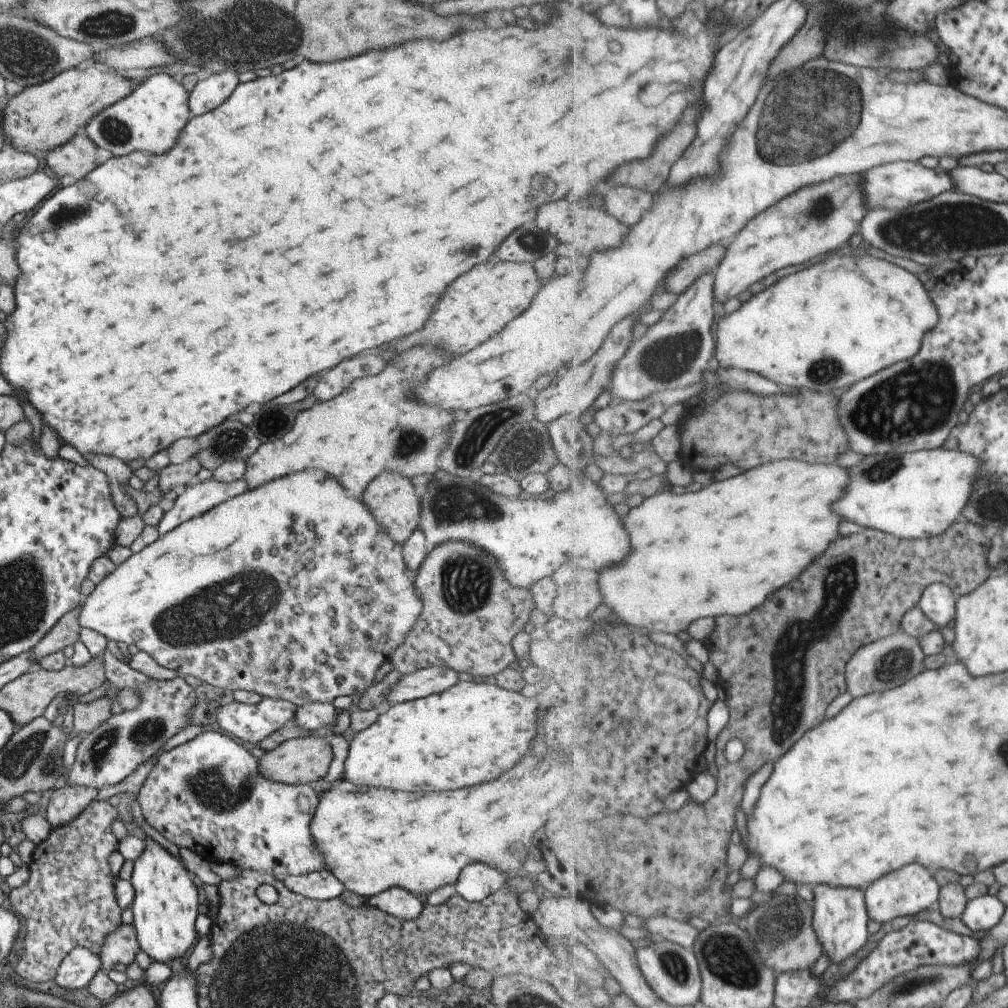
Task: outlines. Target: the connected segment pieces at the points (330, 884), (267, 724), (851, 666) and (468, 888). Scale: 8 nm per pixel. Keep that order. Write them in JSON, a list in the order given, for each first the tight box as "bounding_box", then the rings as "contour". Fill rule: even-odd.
[{"bounding_box":[281,869,343,900],"contour":[[[325,869],[304,875],[284,876],[281,885],[291,892],[315,900],[337,898],[343,890],[342,884]]]},{"bounding_box":[216,697,296,744],"contour":[[[261,697],[257,704],[232,701],[220,707],[216,722],[238,742],[257,744],[285,723],[293,722],[296,705],[286,700]]]},{"bounding_box":[845,630,925,698],"contour":[[[902,630],[884,639],[867,642],[847,664],[845,671],[847,690],[853,698],[857,698],[897,688],[925,670],[925,655],[921,640]]]},{"bounding_box":[453,863,510,903],"contour":[[[469,863],[461,870],[453,886],[461,898],[476,903],[503,888],[503,883],[510,877],[486,864]]]}]

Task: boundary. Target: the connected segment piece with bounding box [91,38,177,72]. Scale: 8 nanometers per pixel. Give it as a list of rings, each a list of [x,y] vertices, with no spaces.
[[[151,40],[148,44],[137,48],[111,47],[105,53],[94,50],[94,62],[100,62],[110,70],[121,72],[124,70],[137,70],[137,68],[157,68],[176,62],[176,57],[171,55],[158,40]]]

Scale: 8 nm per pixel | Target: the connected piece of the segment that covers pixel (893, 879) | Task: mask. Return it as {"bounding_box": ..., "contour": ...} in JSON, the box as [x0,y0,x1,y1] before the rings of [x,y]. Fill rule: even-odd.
{"bounding_box":[865,866,940,924],"contour":[[[905,866],[901,870],[889,872],[889,876],[883,876],[865,888],[869,916],[880,924],[891,922],[902,916],[915,916],[938,901],[940,890],[939,881],[927,868]]]}

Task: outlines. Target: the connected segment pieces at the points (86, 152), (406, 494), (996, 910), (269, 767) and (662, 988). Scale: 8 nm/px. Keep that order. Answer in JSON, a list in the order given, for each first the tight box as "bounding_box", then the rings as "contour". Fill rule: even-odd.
[{"bounding_box":[46,132,97,181],"contour":[[[81,132],[61,146],[46,152],[46,170],[59,179],[69,176],[78,181],[96,167],[97,147],[84,132]]]},{"bounding_box":[361,471,420,543],"contour":[[[385,471],[377,475],[364,490],[361,500],[365,503],[380,527],[398,543],[407,540],[407,537],[418,528],[420,519],[420,495],[415,493],[407,477],[395,471]]]},{"bounding_box":[961,895,1006,932],"contour":[[[983,895],[968,901],[961,920],[973,932],[989,932],[1001,922],[1006,908],[998,895]]]},{"bounding_box":[258,736,331,785],"contour":[[[302,736],[286,740],[273,750],[267,751],[258,763],[260,773],[269,780],[286,785],[302,785],[323,778],[331,762],[329,738],[319,736]]]},{"bounding_box":[636,939,703,1007],"contour":[[[662,939],[636,951],[640,970],[652,989],[674,1007],[693,1007],[702,1000],[703,980],[697,957],[693,949]]]}]

